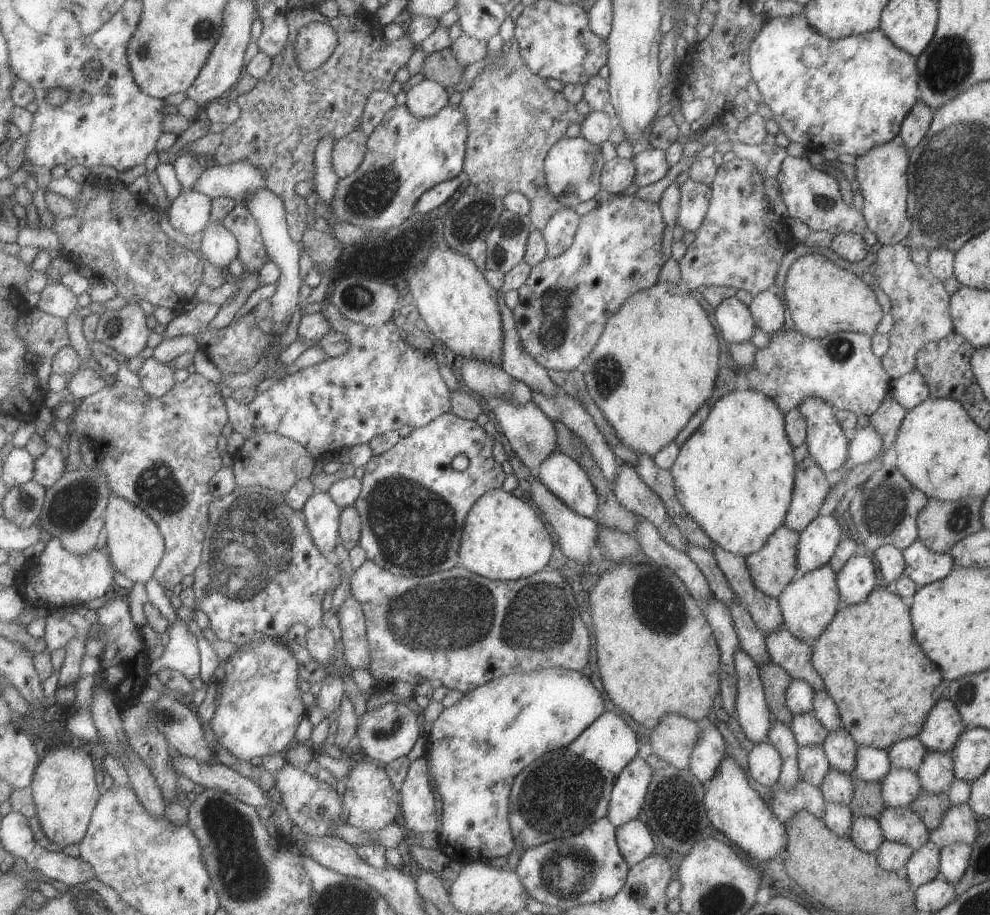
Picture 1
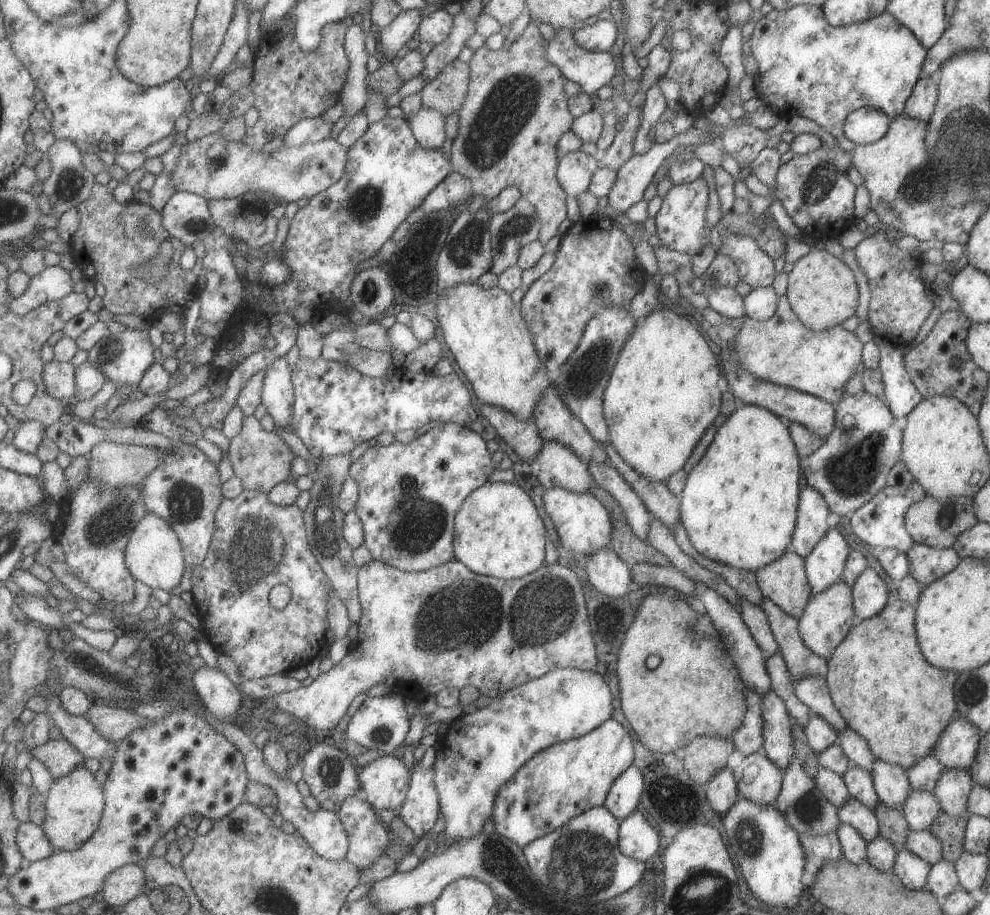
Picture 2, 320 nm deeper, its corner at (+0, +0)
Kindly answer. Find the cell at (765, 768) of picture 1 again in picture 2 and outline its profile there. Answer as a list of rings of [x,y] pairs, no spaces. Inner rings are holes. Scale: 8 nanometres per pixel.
[[[765,754],[743,757],[739,766],[732,768],[732,773],[739,799],[747,799],[759,806],[775,806],[784,774]]]

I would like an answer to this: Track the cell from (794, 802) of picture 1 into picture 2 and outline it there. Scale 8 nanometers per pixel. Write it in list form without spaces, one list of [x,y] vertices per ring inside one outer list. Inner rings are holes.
[[[807,833],[798,834],[804,852],[804,869],[801,882],[810,888],[814,883],[816,874],[826,861],[843,859],[840,844],[836,833],[811,836]]]

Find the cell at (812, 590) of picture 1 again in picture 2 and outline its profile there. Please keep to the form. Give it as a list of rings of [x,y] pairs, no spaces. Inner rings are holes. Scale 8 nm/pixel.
[[[843,580],[829,585],[820,593],[811,593],[801,616],[798,618],[798,633],[813,654],[823,657],[826,661],[832,655],[833,649],[847,636],[853,625],[858,625],[859,620],[852,607],[851,589]]]

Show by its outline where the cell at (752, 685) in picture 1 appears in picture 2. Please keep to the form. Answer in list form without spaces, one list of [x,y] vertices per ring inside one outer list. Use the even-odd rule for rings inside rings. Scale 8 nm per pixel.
[[[772,690],[761,697],[763,754],[782,771],[792,760],[792,724],[784,702]]]

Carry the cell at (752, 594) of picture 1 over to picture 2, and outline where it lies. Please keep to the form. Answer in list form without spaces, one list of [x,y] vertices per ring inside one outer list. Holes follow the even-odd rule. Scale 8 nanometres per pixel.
[[[763,598],[759,608],[767,617],[772,635],[778,644],[778,652],[792,678],[825,678],[828,671],[827,661],[805,646],[798,633],[798,619],[785,614],[769,599]]]

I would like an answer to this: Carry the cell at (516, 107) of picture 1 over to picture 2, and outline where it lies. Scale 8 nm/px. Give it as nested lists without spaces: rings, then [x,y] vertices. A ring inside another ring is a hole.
[[[531,21],[508,48],[492,50],[482,46],[473,51],[468,61],[470,75],[467,94],[457,112],[458,129],[448,157],[452,171],[469,180],[472,196],[481,194],[489,200],[511,185],[518,188],[520,196],[526,198],[536,210],[540,220],[538,241],[542,245],[558,234],[559,223],[566,218],[566,192],[556,177],[556,164],[559,159],[556,144],[559,137],[570,129],[572,123],[563,93],[566,78],[555,64],[546,59],[545,44],[537,29],[537,22]]]

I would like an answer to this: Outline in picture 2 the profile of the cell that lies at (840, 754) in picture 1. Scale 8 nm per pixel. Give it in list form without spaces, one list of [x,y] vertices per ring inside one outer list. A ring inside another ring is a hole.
[[[850,762],[842,779],[852,798],[857,799],[864,807],[873,811],[880,800],[875,792],[870,772]]]

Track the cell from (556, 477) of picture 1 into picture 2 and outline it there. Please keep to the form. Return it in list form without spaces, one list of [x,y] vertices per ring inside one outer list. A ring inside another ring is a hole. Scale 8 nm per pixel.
[[[553,487],[542,492],[542,501],[565,552],[579,552],[588,557],[603,547],[610,548],[612,522],[609,513],[590,492],[574,493]]]

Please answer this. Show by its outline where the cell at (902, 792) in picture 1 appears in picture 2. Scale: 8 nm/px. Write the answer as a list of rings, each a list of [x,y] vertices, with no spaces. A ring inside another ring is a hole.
[[[913,789],[905,799],[901,811],[911,831],[928,830],[941,812],[933,793]]]

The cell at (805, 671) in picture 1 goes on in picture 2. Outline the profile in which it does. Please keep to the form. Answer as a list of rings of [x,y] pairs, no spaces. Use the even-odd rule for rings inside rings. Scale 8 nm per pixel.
[[[801,677],[793,680],[795,696],[813,714],[825,720],[836,733],[843,732],[847,728],[846,722],[834,707],[825,678]]]

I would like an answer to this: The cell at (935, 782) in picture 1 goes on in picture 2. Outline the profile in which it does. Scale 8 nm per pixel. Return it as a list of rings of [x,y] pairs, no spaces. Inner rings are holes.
[[[946,769],[936,780],[932,793],[937,797],[941,811],[952,817],[967,818],[967,799],[973,785],[967,770]]]

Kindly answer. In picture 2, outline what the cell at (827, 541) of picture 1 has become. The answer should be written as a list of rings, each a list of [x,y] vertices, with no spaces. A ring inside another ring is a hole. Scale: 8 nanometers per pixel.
[[[835,527],[828,528],[804,558],[811,593],[820,593],[841,580],[849,551],[849,546],[839,531]]]

